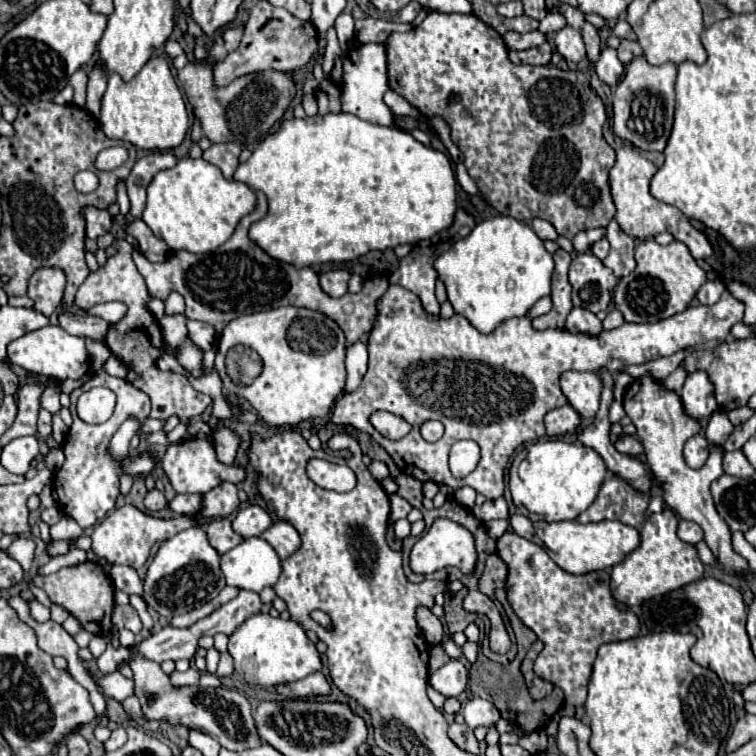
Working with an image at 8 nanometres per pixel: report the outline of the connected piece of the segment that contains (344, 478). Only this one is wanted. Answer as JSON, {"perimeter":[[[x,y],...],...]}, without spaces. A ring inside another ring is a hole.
{"perimeter":[[[312,459],[312,469],[306,469],[308,477],[324,489],[332,489],[332,491],[350,491],[356,485],[356,475],[352,473],[352,469],[348,469],[346,465],[334,465],[322,459]]]}

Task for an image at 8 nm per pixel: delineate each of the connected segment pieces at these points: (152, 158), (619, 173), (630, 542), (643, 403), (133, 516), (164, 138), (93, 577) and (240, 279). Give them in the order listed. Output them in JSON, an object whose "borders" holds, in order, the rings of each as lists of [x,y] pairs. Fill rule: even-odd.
{"borders":[[[[172,151],[148,153],[136,161],[136,165],[132,167],[130,177],[128,177],[128,197],[132,203],[130,215],[134,215],[134,217],[142,215],[142,211],[146,207],[146,187],[148,187],[150,179],[154,177],[154,173],[174,167],[176,161],[178,159],[174,157]]],[[[610,122],[603,129],[603,136],[606,142],[615,150],[616,162],[610,169],[610,189],[612,189],[612,199],[616,203],[616,221],[622,227],[624,233],[636,239],[648,239],[652,235],[658,235],[662,231],[668,231],[676,237],[676,241],[682,241],[694,259],[706,259],[712,255],[712,245],[710,241],[694,228],[688,219],[672,205],[662,203],[650,195],[650,179],[658,171],[652,161],[640,155],[640,149],[634,147],[628,141],[622,140],[615,136]]],[[[514,513],[510,517],[510,525],[512,525],[514,533],[518,533],[520,537],[538,541],[538,544],[545,548],[556,565],[560,565],[564,571],[574,573],[574,575],[610,569],[610,567],[618,565],[620,561],[624,561],[626,555],[632,553],[640,545],[638,529],[624,525],[620,521],[600,521],[600,523],[586,523],[586,525],[582,525],[578,521],[540,521],[534,525],[528,517]]],[[[644,375],[634,379],[630,387],[624,393],[624,411],[632,419],[636,427],[636,435],[644,445],[646,461],[652,471],[654,481],[660,485],[664,501],[682,517],[688,521],[698,523],[704,529],[704,541],[712,549],[712,553],[718,557],[724,571],[734,573],[740,569],[746,569],[748,563],[744,557],[740,557],[732,549],[732,531],[728,529],[726,521],[716,513],[712,495],[710,495],[710,483],[720,477],[722,471],[722,459],[724,449],[716,447],[710,450],[709,457],[702,469],[690,469],[684,461],[682,447],[684,443],[702,431],[702,425],[698,419],[692,419],[686,415],[684,405],[680,401],[680,395],[676,391],[668,391],[660,381],[654,381],[652,375]]],[[[124,505],[120,509],[116,509],[114,513],[110,513],[100,525],[94,527],[92,551],[94,551],[96,559],[104,557],[110,565],[130,565],[130,567],[138,569],[150,557],[148,551],[152,549],[154,543],[162,543],[162,541],[174,537],[176,533],[180,533],[188,527],[194,527],[194,525],[196,525],[196,521],[192,519],[192,515],[182,515],[178,519],[156,519],[150,515],[144,515],[134,505]]],[[[152,57],[130,81],[122,81],[118,73],[112,73],[108,77],[108,89],[100,99],[100,125],[110,139],[128,141],[138,149],[178,147],[186,137],[190,121],[168,59]]],[[[84,561],[80,565],[72,567],[62,567],[60,571],[52,575],[34,575],[34,585],[42,587],[52,603],[62,605],[68,609],[80,625],[94,635],[106,637],[112,631],[112,609],[114,609],[114,585],[110,575],[104,571],[100,563],[94,561]]],[[[256,191],[256,197],[258,197],[258,201],[256,201],[254,211],[240,219],[232,237],[224,245],[220,245],[216,251],[210,251],[204,255],[196,255],[196,253],[188,253],[188,251],[172,251],[164,263],[152,263],[140,251],[134,249],[132,251],[134,263],[138,267],[138,273],[144,277],[144,281],[148,285],[150,297],[164,301],[172,291],[180,293],[186,301],[188,319],[198,319],[198,321],[210,323],[218,335],[222,333],[224,325],[228,325],[228,321],[232,321],[240,315],[248,315],[248,313],[264,311],[264,309],[276,309],[276,307],[284,307],[284,305],[294,305],[294,307],[306,307],[306,309],[320,311],[320,313],[328,315],[330,319],[334,319],[344,329],[348,343],[366,339],[370,335],[370,331],[374,327],[374,319],[378,315],[376,301],[378,301],[378,297],[382,297],[386,293],[388,279],[374,277],[358,293],[346,293],[344,297],[338,297],[338,299],[328,297],[320,289],[318,275],[310,267],[304,267],[298,271],[296,267],[292,267],[288,263],[272,259],[258,245],[250,243],[248,227],[268,213],[268,201],[266,201],[264,193]],[[348,305],[354,307],[352,313],[346,311]]]]}

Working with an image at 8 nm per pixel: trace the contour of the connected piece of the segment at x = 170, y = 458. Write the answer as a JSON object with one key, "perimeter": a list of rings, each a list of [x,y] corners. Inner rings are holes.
{"perimeter":[[[184,439],[182,443],[172,443],[162,457],[162,469],[166,471],[172,487],[178,493],[208,493],[216,485],[228,481],[228,483],[240,483],[246,479],[246,467],[236,465],[224,465],[216,459],[214,443],[208,439]]]}

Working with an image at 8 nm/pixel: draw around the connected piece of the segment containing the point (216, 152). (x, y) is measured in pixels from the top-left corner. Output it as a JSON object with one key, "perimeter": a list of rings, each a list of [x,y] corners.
{"perimeter":[[[216,143],[204,151],[204,159],[208,163],[220,167],[226,179],[232,179],[236,167],[238,167],[240,151],[242,151],[242,147],[236,143]]]}

